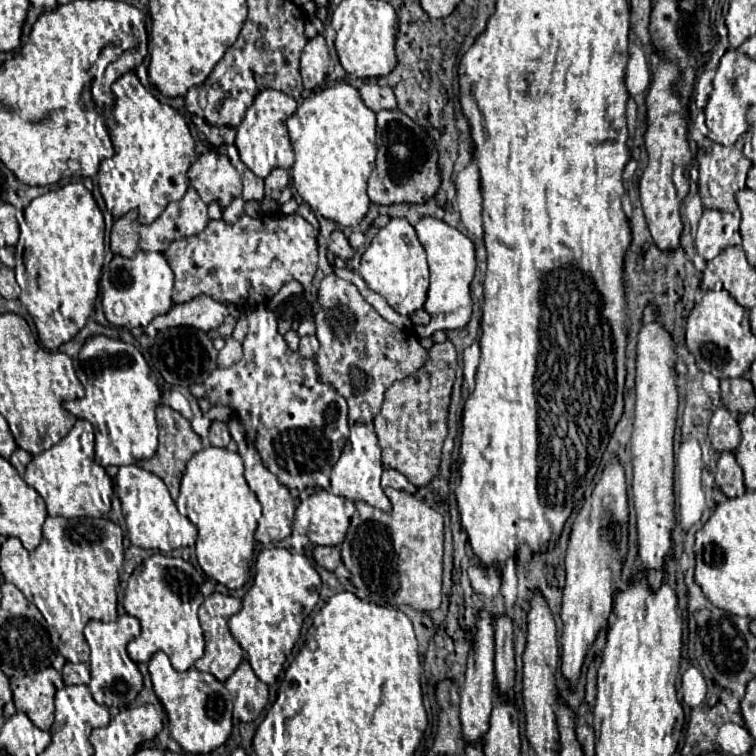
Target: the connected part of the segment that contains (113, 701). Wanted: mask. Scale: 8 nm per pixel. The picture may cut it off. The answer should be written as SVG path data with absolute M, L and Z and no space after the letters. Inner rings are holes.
M129 614L120 615L117 622L97 622L91 620L85 626L85 638L91 646L91 682L89 690L97 704L103 704L107 708L119 708L123 710L127 704L135 700L139 690L143 688L143 678L137 668L137 664L127 656L127 642L139 635L141 626L139 620Z

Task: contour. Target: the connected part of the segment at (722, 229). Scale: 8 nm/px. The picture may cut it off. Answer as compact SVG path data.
M703 210L695 236L697 252L705 260L713 260L721 250L735 244L741 244L739 220L727 212Z

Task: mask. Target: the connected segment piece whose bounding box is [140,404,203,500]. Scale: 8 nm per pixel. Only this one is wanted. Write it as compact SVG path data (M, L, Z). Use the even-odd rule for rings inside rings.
M159 404L157 406L157 426L159 426L159 450L157 450L151 459L142 461L140 465L143 469L163 478L165 486L171 492L171 498L177 500L183 470L185 470L189 458L203 448L201 446L201 438L191 430L189 420L185 420L181 414L177 414L173 408L165 406L165 404Z

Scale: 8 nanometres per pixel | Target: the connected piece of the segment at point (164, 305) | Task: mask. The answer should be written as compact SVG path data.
M137 250L133 258L115 256L111 264L104 265L99 282L100 298L105 318L123 328L147 326L155 316L169 312L173 306L171 292L173 292L173 270L169 268L165 256L161 252L145 252Z

